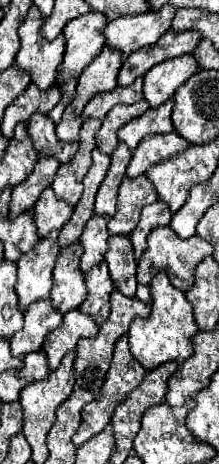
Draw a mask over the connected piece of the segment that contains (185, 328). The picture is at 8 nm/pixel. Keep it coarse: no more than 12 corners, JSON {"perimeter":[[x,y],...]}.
{"perimeter":[[166,273],[152,313],[134,319],[130,351],[146,371],[194,355],[192,305]]}

